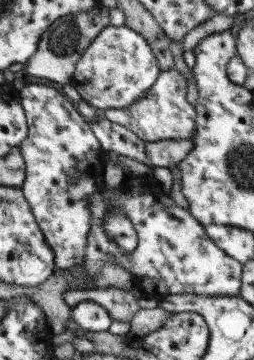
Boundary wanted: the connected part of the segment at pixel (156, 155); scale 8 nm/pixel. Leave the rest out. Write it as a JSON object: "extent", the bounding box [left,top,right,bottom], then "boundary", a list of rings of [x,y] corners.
{"extent":[145,139,195,168],"boundary":[[[165,139],[156,142],[146,142],[145,152],[153,167],[170,168],[187,157],[187,153],[195,147],[195,142],[189,139]]]}

